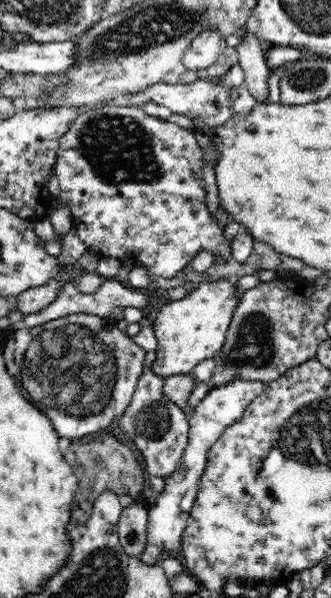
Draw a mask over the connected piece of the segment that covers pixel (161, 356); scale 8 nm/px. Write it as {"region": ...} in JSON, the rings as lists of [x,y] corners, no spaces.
{"region":[[[204,281],[191,292],[174,294],[160,307],[153,323],[157,339],[153,370],[164,377],[190,374],[204,359],[216,357],[226,341],[228,325],[233,321],[234,310],[241,298],[236,285],[228,281]]]}

